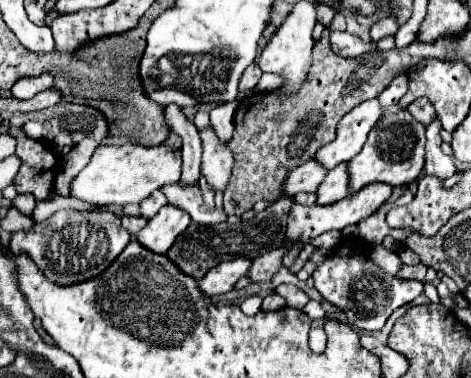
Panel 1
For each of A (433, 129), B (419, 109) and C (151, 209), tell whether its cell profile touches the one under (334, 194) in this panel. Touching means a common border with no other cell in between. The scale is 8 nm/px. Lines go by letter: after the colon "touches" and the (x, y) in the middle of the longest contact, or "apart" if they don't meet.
A: apart
B: apart
C: apart

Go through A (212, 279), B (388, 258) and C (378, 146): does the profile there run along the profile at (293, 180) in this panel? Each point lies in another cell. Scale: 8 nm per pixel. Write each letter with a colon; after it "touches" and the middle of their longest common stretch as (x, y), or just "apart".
A: apart
B: apart
C: apart

